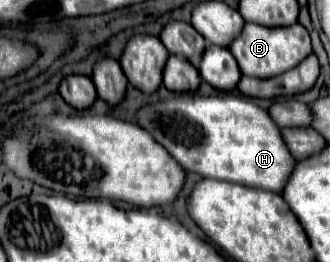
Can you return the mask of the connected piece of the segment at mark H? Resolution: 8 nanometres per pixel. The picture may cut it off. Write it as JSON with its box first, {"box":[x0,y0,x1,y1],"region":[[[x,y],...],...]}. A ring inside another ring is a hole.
{"box":[135,93,295,193],"region":[[[181,93],[181,101],[179,97],[165,99],[153,105],[153,109],[137,109],[135,117],[139,127],[161,143],[183,169],[201,177],[227,179],[247,187],[281,193],[295,163],[269,113],[231,93],[217,93],[211,97]]]}

